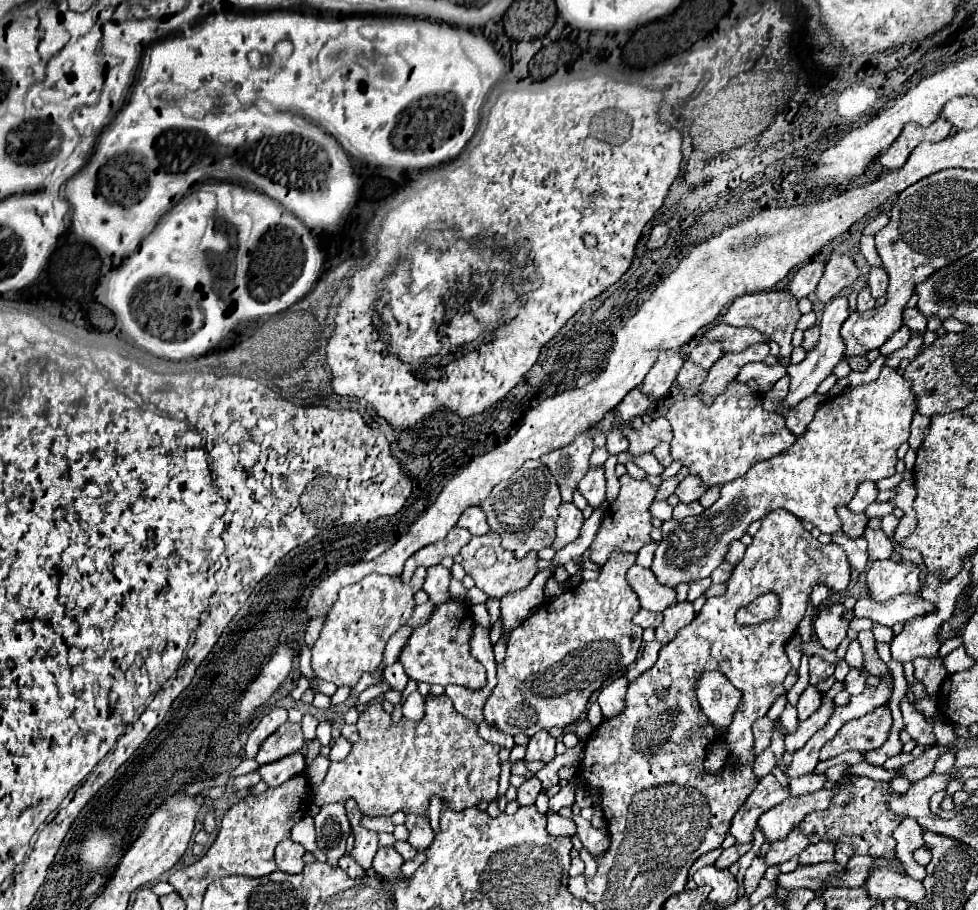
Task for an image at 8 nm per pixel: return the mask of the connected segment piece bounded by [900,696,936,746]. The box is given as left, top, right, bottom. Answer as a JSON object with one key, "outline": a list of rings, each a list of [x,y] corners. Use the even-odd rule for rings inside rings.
{"outline":[[[904,696],[900,702],[900,710],[904,716],[904,730],[916,740],[918,746],[932,746],[936,742],[932,724],[924,720],[924,716],[910,704],[910,700]]]}

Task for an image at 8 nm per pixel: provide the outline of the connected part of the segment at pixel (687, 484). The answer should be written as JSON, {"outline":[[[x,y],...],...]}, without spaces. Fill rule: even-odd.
{"outline":[[[686,476],[678,488],[676,488],[676,496],[680,498],[680,502],[694,502],[700,500],[700,496],[708,490],[708,486],[704,486],[704,482],[700,482],[700,478],[696,476]]]}

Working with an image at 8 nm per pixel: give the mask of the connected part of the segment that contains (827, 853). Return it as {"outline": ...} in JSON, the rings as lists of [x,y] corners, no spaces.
{"outline":[[[818,842],[810,844],[802,854],[800,854],[800,864],[818,864],[818,862],[832,862],[834,860],[834,846],[832,842]]]}

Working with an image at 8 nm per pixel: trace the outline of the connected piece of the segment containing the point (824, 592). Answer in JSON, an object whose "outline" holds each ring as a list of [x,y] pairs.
{"outline":[[[818,584],[818,586],[814,588],[814,592],[812,592],[812,606],[814,606],[814,610],[818,610],[818,608],[828,600],[828,596],[830,596],[828,588],[826,588],[824,584]]]}

